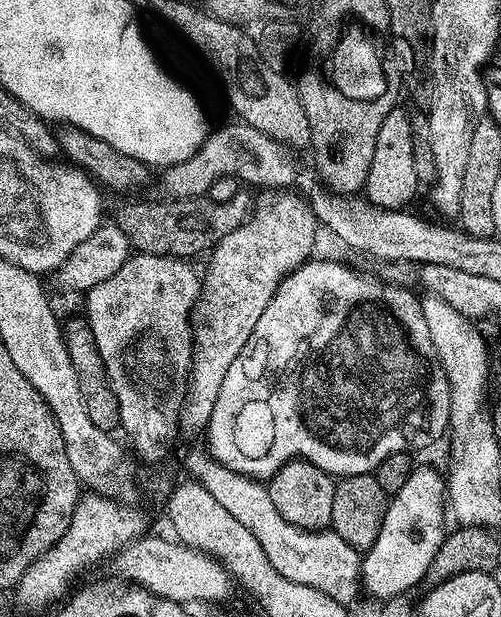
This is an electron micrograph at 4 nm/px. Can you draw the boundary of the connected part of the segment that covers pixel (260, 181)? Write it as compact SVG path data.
M232 122L233 124L225 124L222 128L217 128L208 133L205 141L199 146L199 150L191 157L178 164L170 164L164 169L165 188L169 191L168 195L174 200L195 200L206 195L208 188L217 178L224 176L232 176L236 178L242 185L254 184L255 187L261 188L257 190L289 190L292 184L297 180L297 164L293 161L294 153L289 148L280 144L263 134L259 130L255 130L255 126L250 124L242 124L240 122Z

